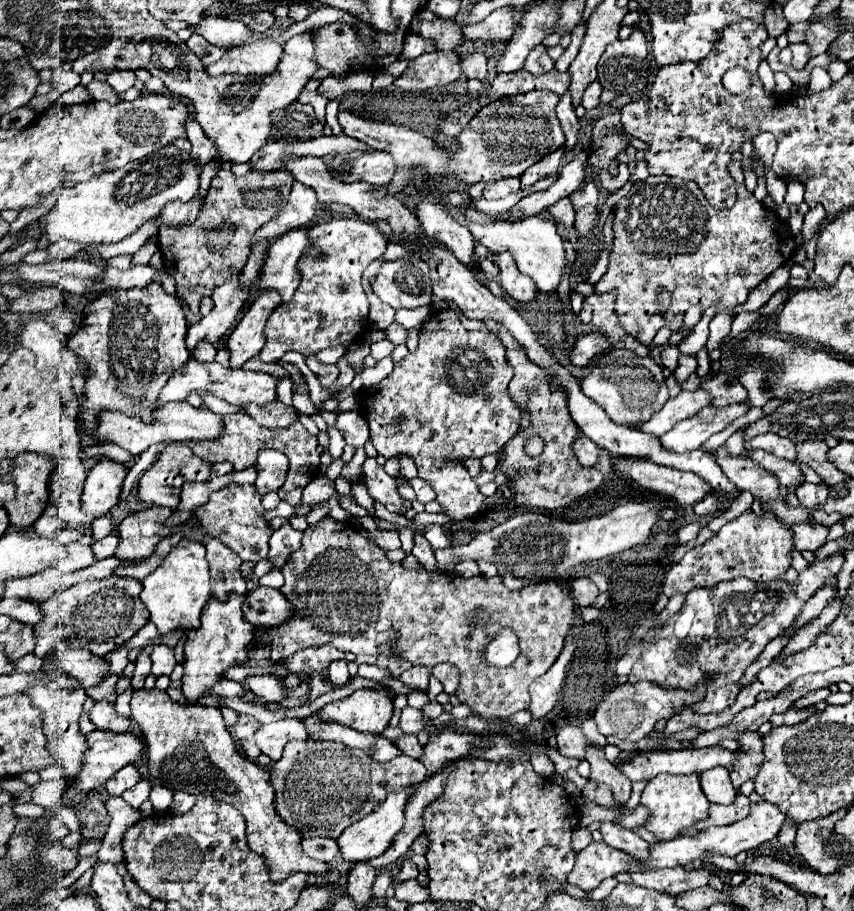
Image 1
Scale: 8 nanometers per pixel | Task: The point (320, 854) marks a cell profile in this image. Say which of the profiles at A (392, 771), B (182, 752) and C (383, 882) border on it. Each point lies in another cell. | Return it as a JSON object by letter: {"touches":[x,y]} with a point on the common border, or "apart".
{"A":{"touches":[318,835]},"B":{"touches":[308,855]},"C":"apart"}

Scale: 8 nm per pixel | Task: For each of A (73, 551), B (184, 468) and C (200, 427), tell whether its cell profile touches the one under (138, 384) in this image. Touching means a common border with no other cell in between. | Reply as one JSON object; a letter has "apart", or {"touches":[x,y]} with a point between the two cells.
{"A":"apart","B":"apart","C":{"touches":[121,412]}}

